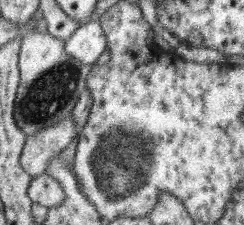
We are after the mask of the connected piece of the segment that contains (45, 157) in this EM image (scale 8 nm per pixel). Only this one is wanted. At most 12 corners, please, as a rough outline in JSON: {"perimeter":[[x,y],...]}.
{"perimeter":[[73,113],[26,138],[21,165],[33,177],[80,135]]}

